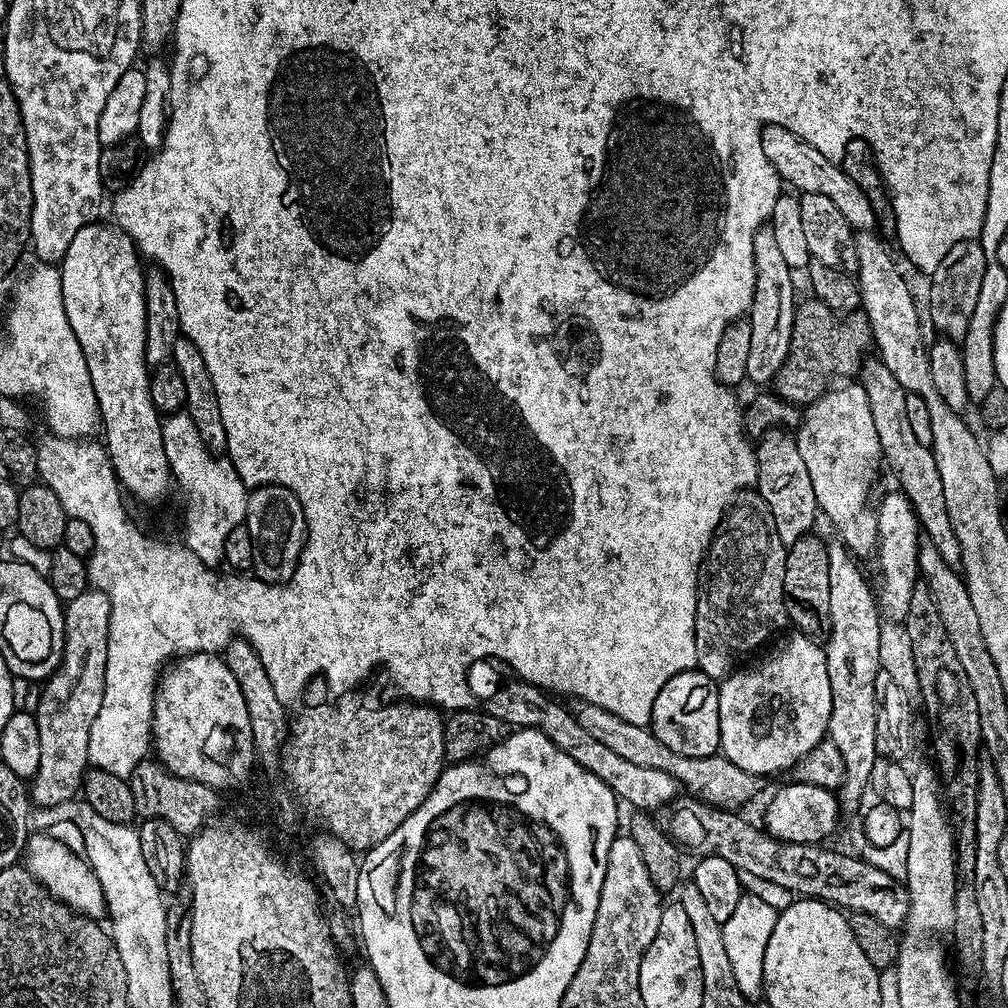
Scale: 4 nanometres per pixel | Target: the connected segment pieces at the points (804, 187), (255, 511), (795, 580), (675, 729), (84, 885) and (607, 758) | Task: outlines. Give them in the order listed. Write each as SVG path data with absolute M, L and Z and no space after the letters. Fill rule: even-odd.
M767 124L760 132L762 138L762 154L775 168L783 183L794 187L797 193L821 194L830 198L830 202L842 210L843 217L855 231L873 231L876 225L874 212L870 202L862 194L858 186L851 182L844 169L835 161L823 157L814 146L804 139L797 138L793 131L786 130L777 124Z
M262 484L253 488L248 494L248 518L246 521L250 530L250 538L254 542L254 558L251 571L255 579L265 580L267 584L285 584L294 574L300 555L304 553L304 541L308 534L308 524L304 521L304 511L298 498L288 488L277 484Z
M809 534L798 538L786 554L786 578L784 579L784 608L788 611L788 620L795 631L802 636L820 642L830 634L830 558L828 544L820 541L816 534Z
M689 670L674 674L662 690L658 690L658 698L654 698L652 711L652 733L662 742L662 746L670 746L674 754L683 754L686 758L706 758L720 752L720 715L718 714L717 681L699 670Z
M36 830L29 835L23 859L28 872L34 874L34 878L38 878L38 882L42 882L42 886L46 886L46 890L54 894L54 898L68 905L73 912L93 918L100 918L100 915L103 917L107 913L108 903L104 897L102 882L98 882L98 874L94 874L81 853L70 850L69 846L58 842L47 831Z
M487 659L476 660L468 668L470 697L473 701L481 700L476 702L482 705L483 711L494 714L494 718L502 718L502 722L506 722L513 729L536 728L546 734L546 738L550 738L550 742L554 742L558 750L570 754L570 758L574 758L578 766L590 770L590 774L594 774L596 778L602 778L602 782L610 786L612 793L623 803L625 800L626 803L633 804L633 809L655 810L677 798L676 779L666 774L666 770L650 770L650 766L638 766L637 763L614 754L614 750L609 750L605 744L596 741L587 730L582 730L575 715L569 709L567 712L559 704L559 699L553 698L545 689L526 684L519 678L512 678L509 684L503 684L495 667L497 668L497 665Z

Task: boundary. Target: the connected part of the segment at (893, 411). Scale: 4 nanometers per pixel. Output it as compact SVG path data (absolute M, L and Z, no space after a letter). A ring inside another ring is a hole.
M868 358L861 363L858 383L866 390L870 415L874 418L874 430L878 430L880 451L887 467L888 464L892 467L892 472L899 481L897 487L909 498L929 543L936 547L942 558L946 558L948 564L959 565L962 546L958 546L958 534L954 534L954 526L950 522L949 511L946 510L937 460L927 445L918 444L910 430L905 400L908 393L898 382L898 378L894 378L894 374L886 370L879 358Z

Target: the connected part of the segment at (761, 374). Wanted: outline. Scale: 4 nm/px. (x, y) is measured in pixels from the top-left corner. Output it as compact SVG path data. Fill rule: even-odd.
M765 226L754 234L754 298L752 307L748 309L746 318L750 322L750 358L746 361L746 377L756 384L775 381L782 362L786 362L786 354L790 350L790 334L794 326L794 314L798 307L796 300L796 284L792 281L794 269L786 266L771 227Z

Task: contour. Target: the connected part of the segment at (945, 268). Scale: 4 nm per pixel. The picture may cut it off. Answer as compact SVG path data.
M963 240L958 242L958 246L954 246L954 250L950 250L950 254L946 254L946 258L942 258L942 262L938 262L938 270L934 270L930 274L930 280L932 280L932 285L928 288L928 312L926 308L926 316L932 319L932 324L937 328L939 335L941 337L953 340L955 342L963 341L966 330L970 326L970 314L974 314L974 306L978 303L978 289L982 287L982 274L986 274L986 266L988 265L988 259L986 254L982 250L982 246L976 240Z

